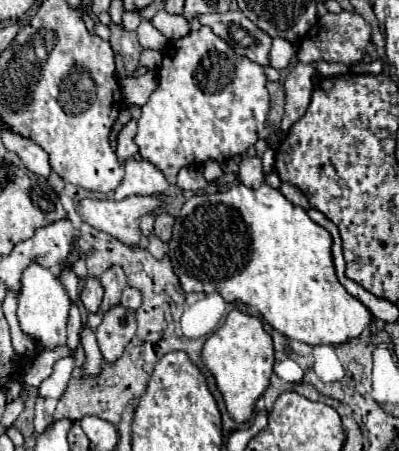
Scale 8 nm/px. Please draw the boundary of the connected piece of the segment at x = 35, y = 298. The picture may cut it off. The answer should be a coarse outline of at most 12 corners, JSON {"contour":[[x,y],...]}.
{"contour":[[31,264],[17,318],[43,350],[63,346],[71,300],[61,280]]}

